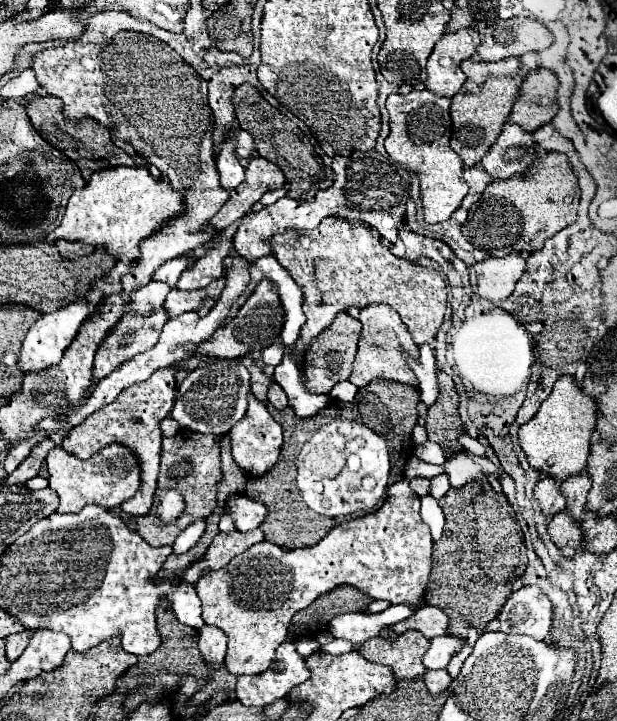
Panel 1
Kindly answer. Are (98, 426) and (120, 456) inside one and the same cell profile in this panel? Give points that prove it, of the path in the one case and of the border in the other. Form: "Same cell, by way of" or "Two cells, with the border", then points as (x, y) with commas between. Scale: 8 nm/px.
Two cells, with the border (69, 453), (78, 457), (78, 459), (86, 460), (110, 445), (110, 443), (121, 443), (128, 446), (136, 453), (141, 465), (142, 484), (137, 492)

